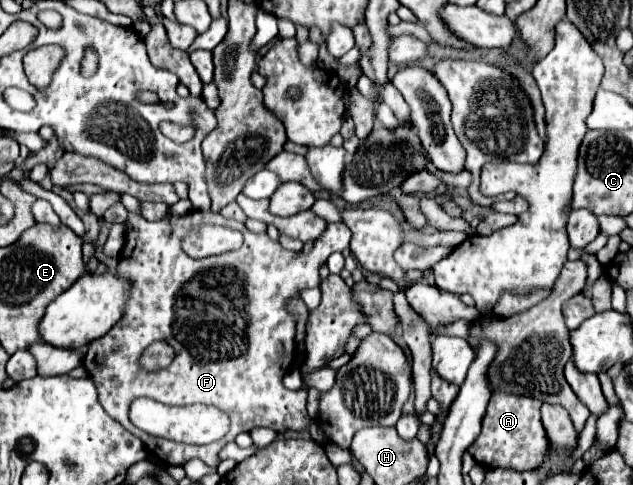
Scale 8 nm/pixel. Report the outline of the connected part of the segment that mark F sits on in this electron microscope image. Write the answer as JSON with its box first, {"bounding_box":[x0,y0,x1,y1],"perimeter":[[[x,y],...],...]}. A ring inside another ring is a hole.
{"bounding_box":[82,210,352,468],"perimeter":[[[192,210],[182,216],[170,212],[164,220],[158,222],[148,222],[140,214],[128,212],[128,220],[124,226],[126,226],[126,242],[118,256],[116,272],[120,276],[130,276],[132,280],[130,302],[126,306],[126,314],[112,330],[88,344],[88,352],[82,362],[98,388],[98,398],[104,410],[114,420],[118,420],[128,432],[140,438],[150,454],[154,454],[162,464],[168,466],[182,466],[192,458],[200,458],[210,468],[218,468],[220,464],[218,454],[226,446],[226,442],[234,440],[234,436],[238,436],[240,432],[250,432],[252,428],[258,426],[266,426],[276,432],[306,430],[312,422],[306,412],[306,390],[288,390],[282,384],[284,376],[292,370],[296,362],[296,342],[294,342],[296,314],[288,308],[288,302],[300,298],[302,290],[320,286],[320,266],[332,252],[342,252],[344,248],[348,248],[352,234],[350,228],[346,228],[344,222],[332,222],[324,230],[324,234],[314,242],[314,248],[306,254],[286,250],[282,248],[280,242],[274,242],[268,234],[254,234],[244,224],[236,220],[224,220],[220,214],[212,212]],[[202,222],[216,222],[216,224],[226,222],[228,226],[240,230],[244,234],[244,248],[202,260],[192,260],[180,248],[180,240],[188,232],[188,228]],[[158,340],[168,342],[178,352],[168,368],[148,372],[140,366],[140,356],[150,344]],[[136,398],[152,398],[168,406],[182,406],[182,404],[216,406],[228,414],[230,432],[222,440],[204,446],[192,446],[150,436],[140,428],[136,428],[134,424],[130,424],[128,408]]]}

